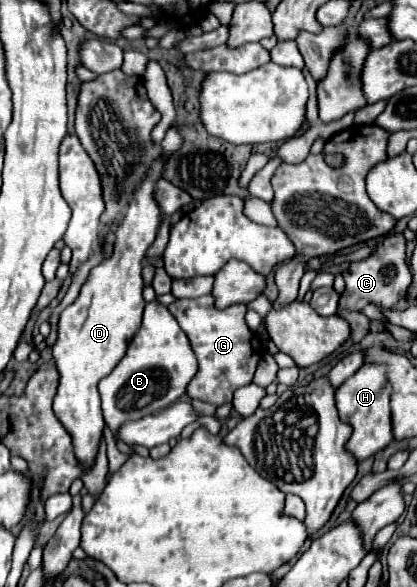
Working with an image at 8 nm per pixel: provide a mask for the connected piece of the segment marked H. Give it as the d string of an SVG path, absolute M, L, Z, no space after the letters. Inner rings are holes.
M365 363L351 379L347 379L337 391L335 391L335 405L339 411L339 419L347 425L351 425L353 433L349 441L345 443L345 449L355 457L355 461L365 461L377 451L385 449L391 441L391 413L389 413L389 397L391 389L387 387L387 379L379 365Z

